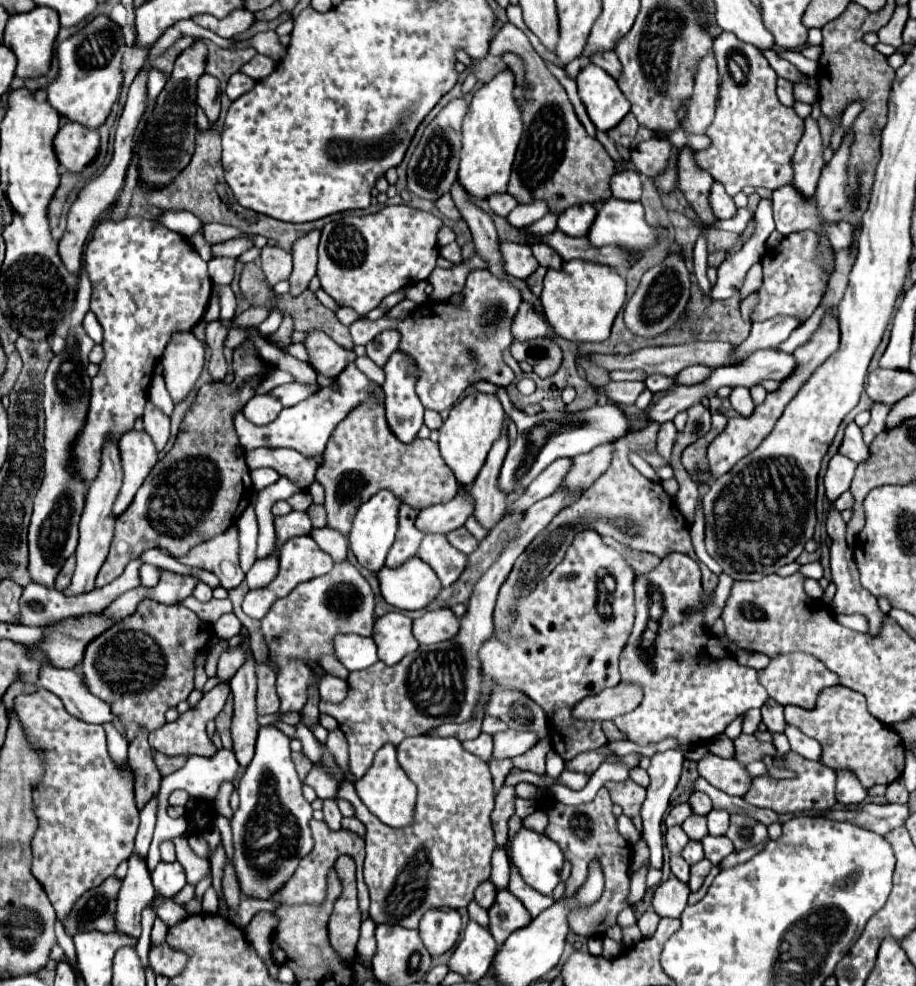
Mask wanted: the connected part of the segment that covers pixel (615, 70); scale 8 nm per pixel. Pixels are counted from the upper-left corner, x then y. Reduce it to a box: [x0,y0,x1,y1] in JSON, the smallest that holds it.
[589,51,621,79]

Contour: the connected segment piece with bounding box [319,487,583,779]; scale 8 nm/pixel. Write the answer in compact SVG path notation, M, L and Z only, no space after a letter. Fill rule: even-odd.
M561 487L553 495L541 499L533 507L529 507L519 523L517 537L509 543L499 561L479 579L473 589L473 595L467 603L465 615L459 619L461 627L453 639L423 645L415 653L409 653L401 663L389 667L383 661L373 667L349 673L349 693L343 703L333 705L319 701L319 711L333 715L339 721L339 729L345 733L349 743L349 767L351 773L359 779L371 767L375 753L385 745L399 745L405 737L423 735L425 731L439 727L443 723L469 723L473 719L473 707L481 701L483 695L483 675L481 661L477 659L481 643L493 635L493 607L497 601L499 587L507 579L515 559L525 551L525 547L533 541L537 533L541 533L551 519L573 501L577 501L583 491L565 491Z

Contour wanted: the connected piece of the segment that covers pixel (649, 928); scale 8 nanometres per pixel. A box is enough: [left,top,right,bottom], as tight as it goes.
[637,909,659,937]

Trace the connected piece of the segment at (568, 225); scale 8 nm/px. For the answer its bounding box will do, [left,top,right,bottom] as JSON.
[557,203,597,237]

